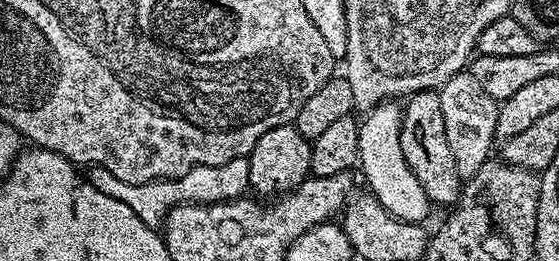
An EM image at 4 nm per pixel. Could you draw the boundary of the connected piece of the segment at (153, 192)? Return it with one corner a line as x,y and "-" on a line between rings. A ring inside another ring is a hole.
246,157
229,159
224,165
195,165
185,175
180,177
165,177
158,181
141,183
125,183
113,175
113,171
105,171
105,167
94,166
90,170
89,180
97,191
105,191
105,195
113,195
113,199
121,199
150,229
158,230
166,222
167,214
178,205
215,205
219,201
233,201
248,192
251,180
249,179
249,160

